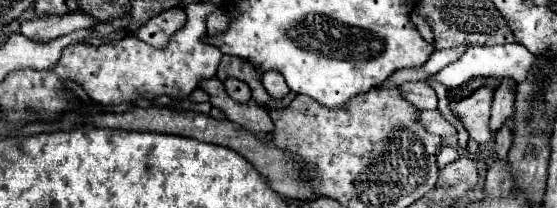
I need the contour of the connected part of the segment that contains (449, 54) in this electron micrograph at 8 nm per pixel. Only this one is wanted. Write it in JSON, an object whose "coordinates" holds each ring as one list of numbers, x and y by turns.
{"coordinates":[[458,46,458,48,452,48,452,50,436,50,436,52,430,56,430,60,422,66,424,78,430,76,430,74,436,74,436,72,440,72,444,66,456,62,456,60,464,54,464,48,466,48,466,46]]}

